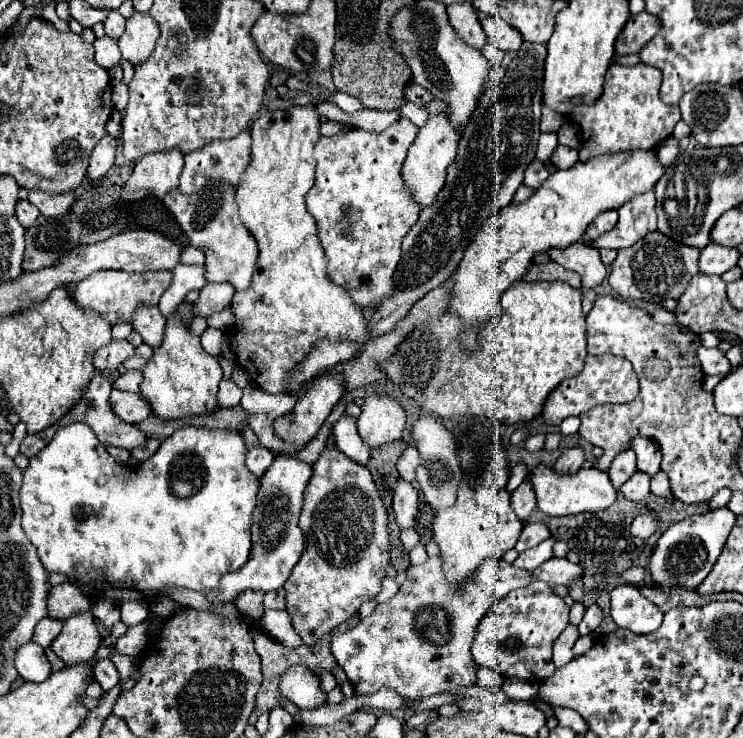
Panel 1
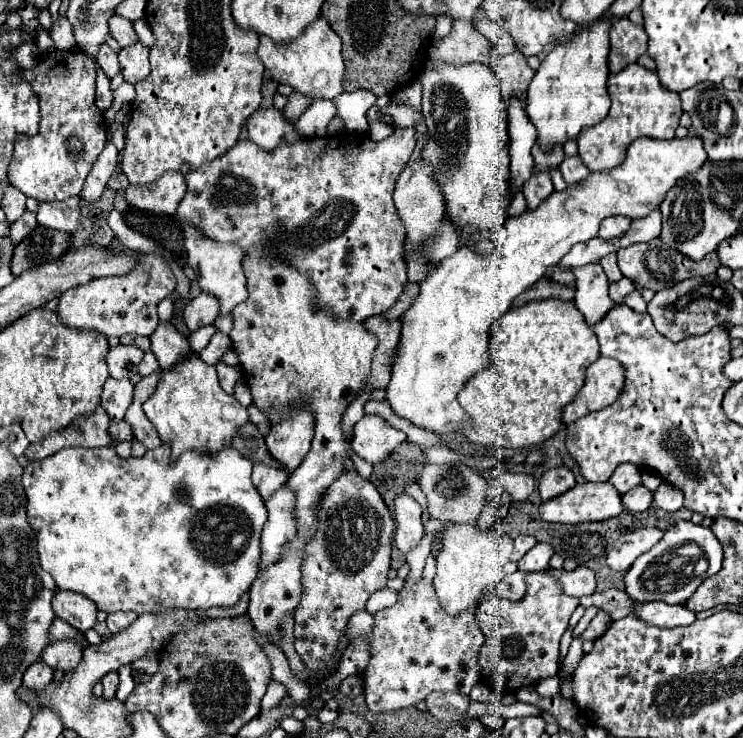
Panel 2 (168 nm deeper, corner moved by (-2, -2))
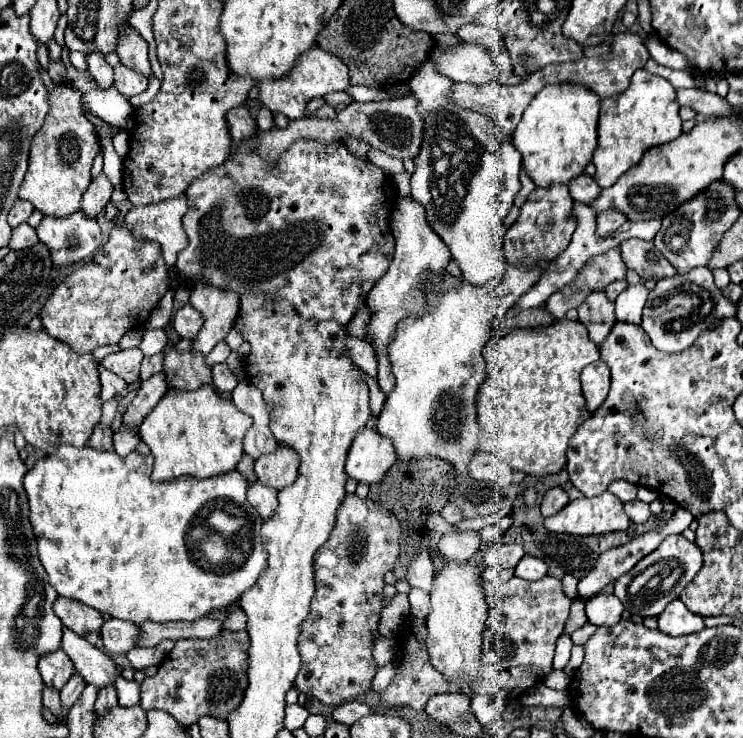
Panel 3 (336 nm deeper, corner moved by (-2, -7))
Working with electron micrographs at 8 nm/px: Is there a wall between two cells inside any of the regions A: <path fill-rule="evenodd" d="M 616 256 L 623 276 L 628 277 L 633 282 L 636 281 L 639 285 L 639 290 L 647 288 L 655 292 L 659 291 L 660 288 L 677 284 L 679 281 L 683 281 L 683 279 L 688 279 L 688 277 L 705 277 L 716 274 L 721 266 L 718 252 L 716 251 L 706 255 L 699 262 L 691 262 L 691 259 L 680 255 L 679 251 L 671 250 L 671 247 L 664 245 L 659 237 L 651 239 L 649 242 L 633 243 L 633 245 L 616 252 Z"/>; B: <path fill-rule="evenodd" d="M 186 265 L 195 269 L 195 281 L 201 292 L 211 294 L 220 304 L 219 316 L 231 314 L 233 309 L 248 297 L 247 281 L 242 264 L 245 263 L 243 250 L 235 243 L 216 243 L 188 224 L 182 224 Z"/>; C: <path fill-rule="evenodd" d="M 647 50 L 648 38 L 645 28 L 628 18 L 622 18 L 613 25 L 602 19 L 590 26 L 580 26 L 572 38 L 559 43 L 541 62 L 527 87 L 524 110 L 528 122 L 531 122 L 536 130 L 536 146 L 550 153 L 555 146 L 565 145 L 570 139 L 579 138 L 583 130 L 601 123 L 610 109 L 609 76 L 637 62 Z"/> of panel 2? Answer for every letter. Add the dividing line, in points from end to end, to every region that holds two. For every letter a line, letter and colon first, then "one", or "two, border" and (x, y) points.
A: one
B: one
C: two, border (612, 25), (608, 31), (609, 46), (606, 57), (607, 69), (610, 74)

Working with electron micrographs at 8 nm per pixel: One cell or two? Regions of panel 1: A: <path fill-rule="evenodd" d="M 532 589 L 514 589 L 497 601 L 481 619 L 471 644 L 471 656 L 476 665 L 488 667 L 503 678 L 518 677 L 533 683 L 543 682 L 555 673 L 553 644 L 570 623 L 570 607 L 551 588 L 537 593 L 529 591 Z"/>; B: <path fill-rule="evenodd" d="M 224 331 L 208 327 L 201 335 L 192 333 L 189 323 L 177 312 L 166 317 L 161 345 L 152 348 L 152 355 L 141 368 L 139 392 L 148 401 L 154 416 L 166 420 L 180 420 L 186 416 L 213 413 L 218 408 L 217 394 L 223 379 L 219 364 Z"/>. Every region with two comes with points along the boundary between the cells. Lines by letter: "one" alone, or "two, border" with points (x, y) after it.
A: one
B: two, border (200, 335), (201, 345), (208, 352), (217, 356)

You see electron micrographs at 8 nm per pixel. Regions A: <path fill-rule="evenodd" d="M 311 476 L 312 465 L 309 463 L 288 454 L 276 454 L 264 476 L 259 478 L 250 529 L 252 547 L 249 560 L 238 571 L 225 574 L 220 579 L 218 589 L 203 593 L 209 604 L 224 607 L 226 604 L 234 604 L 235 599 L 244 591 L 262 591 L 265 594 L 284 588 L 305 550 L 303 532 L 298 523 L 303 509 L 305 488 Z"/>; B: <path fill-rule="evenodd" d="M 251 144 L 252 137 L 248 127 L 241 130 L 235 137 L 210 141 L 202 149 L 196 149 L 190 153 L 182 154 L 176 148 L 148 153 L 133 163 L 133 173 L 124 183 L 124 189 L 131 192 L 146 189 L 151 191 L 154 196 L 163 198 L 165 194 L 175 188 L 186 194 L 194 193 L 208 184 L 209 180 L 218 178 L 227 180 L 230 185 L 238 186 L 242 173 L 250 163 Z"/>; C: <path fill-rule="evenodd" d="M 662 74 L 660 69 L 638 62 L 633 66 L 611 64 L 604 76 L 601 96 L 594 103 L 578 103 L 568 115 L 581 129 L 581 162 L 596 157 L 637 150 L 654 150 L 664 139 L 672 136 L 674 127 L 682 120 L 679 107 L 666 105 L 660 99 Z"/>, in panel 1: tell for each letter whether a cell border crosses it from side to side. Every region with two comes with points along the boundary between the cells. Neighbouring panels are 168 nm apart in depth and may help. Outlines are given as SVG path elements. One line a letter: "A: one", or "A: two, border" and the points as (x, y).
A: one
B: two, border (184, 154), (183, 168), (180, 172), (178, 187)
C: one

